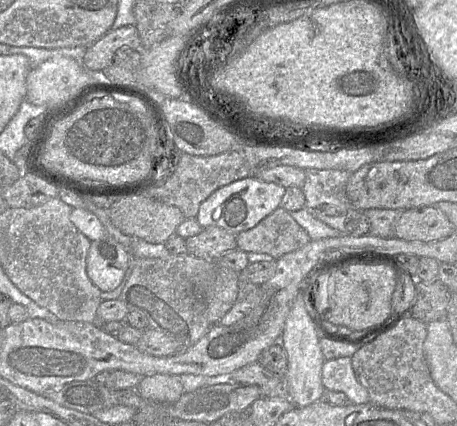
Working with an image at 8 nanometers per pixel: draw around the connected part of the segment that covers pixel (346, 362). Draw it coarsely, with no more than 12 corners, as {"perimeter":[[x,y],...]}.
{"perimeter":[[351,357],[325,360],[322,384],[352,404],[370,402]]}

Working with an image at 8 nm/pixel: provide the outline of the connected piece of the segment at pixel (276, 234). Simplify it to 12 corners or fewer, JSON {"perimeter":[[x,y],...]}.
{"perimeter":[[284,208],[237,235],[274,259],[312,239]]}

